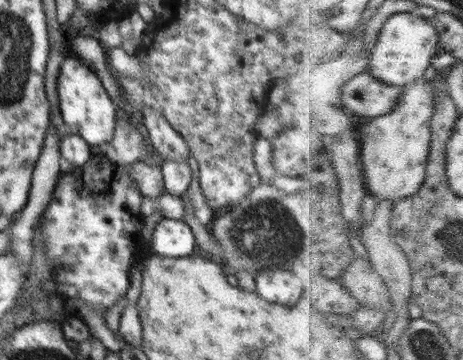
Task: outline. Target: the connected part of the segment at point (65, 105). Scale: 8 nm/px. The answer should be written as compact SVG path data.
M78 56L64 57L58 78L59 108L66 126L72 134L82 136L90 147L106 144L115 131L116 121L120 115L116 104L104 90L102 82L92 69Z

